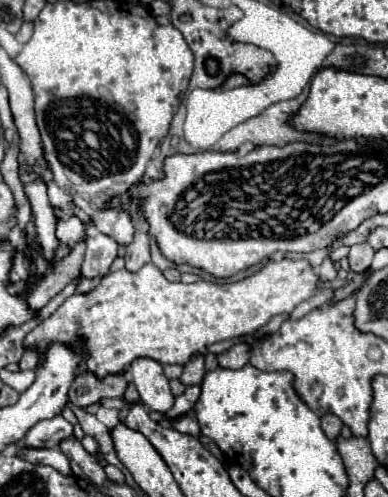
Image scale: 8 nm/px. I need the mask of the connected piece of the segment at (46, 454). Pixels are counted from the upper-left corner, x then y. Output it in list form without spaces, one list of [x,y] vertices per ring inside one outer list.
[[[19,448],[19,456],[27,458],[31,464],[51,466],[63,476],[71,476],[73,474],[67,456],[59,448],[43,448],[43,450],[31,450],[31,452],[27,452],[27,448]]]

